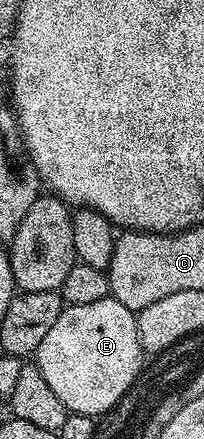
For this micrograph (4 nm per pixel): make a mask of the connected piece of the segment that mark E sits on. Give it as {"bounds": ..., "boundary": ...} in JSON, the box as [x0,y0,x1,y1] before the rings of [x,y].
{"bounds":[35,297,141,417],"boundary":[[[110,297],[91,305],[66,306],[35,352],[35,366],[69,412],[100,417],[117,406],[140,375],[141,351],[135,312]]]}

